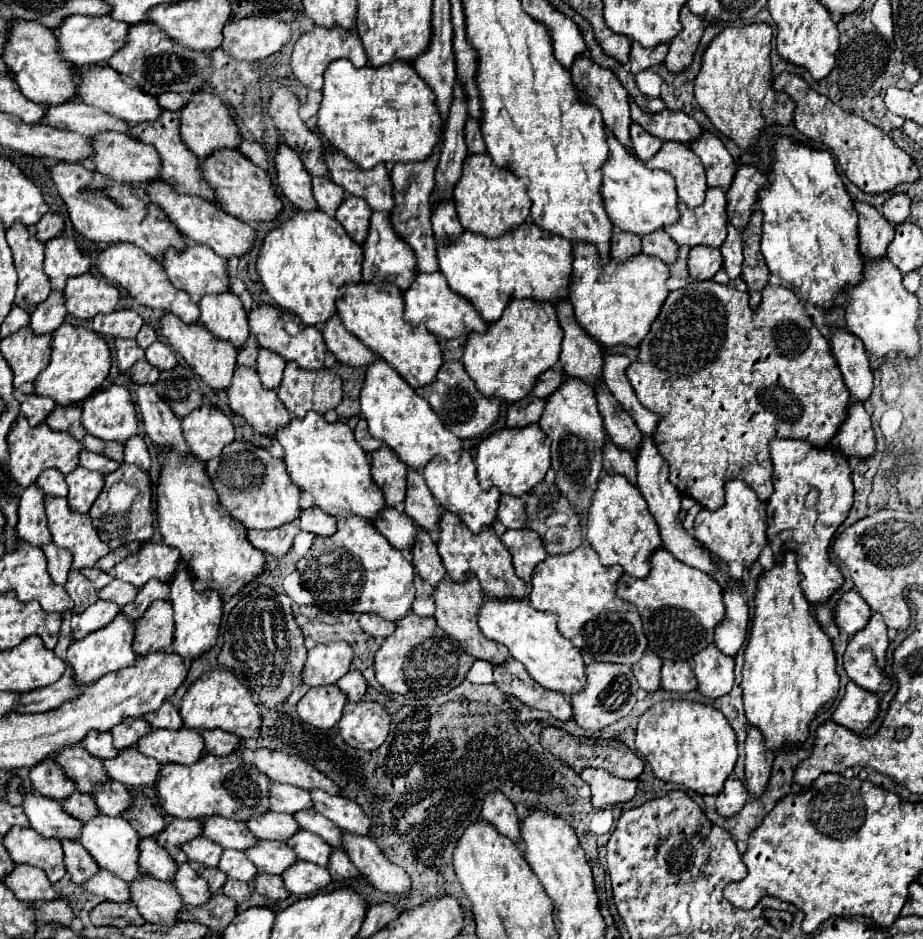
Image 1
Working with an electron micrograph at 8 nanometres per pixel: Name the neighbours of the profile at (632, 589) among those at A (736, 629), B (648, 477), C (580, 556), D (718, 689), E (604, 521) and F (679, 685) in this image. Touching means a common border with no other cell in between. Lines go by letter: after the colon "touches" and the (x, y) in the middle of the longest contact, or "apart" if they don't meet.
A: touches (723, 617)
B: touches (693, 567)
C: touches (635, 608)
D: touches (701, 650)
E: touches (650, 567)
F: touches (677, 661)

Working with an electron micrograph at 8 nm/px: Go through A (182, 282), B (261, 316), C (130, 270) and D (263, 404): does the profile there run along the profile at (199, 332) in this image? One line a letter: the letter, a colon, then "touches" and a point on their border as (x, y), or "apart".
A: apart
B: apart
C: touches (180, 318)
D: touches (231, 379)

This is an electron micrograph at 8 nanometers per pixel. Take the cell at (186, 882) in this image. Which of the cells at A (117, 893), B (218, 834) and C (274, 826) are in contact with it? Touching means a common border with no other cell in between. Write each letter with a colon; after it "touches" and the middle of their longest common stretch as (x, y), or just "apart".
A: apart
B: apart
C: apart

